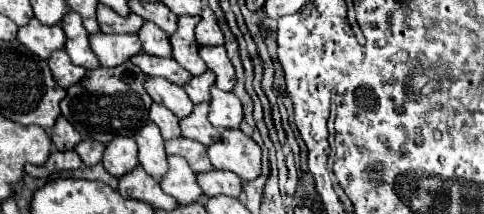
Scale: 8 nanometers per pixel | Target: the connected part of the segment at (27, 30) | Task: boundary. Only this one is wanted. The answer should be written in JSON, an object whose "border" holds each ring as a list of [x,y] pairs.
{"border":[[[32,18],[26,26],[18,28],[16,38],[44,60],[50,56],[50,52],[64,48],[66,42],[66,36],[60,26],[44,26],[36,18]]]}

